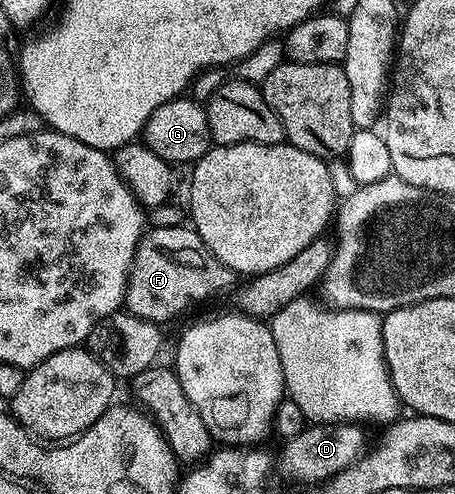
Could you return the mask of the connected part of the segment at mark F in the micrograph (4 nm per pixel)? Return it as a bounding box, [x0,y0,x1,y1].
[124,226,236,326]

